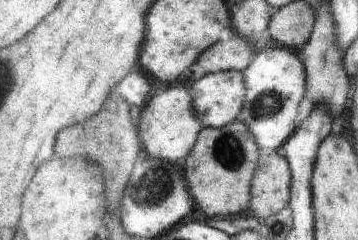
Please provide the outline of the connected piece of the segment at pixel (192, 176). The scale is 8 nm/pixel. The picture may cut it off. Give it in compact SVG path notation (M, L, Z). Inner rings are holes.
M236 121L222 128L205 127L198 135L196 148L181 163L186 167L186 182L190 183L190 193L194 195L195 203L210 218L248 212L261 155L262 151L244 123Z

